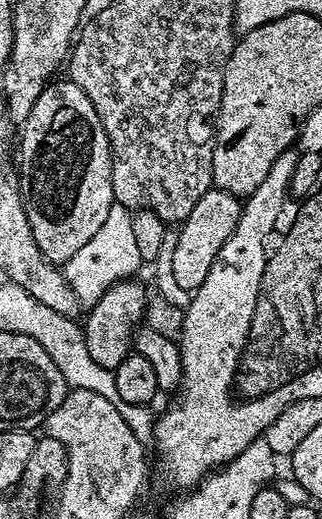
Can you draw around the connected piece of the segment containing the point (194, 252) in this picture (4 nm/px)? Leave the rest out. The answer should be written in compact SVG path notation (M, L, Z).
M213 186L200 201L196 201L192 213L177 228L176 249L173 250L173 276L177 284L188 292L195 292L204 285L204 277L208 277L208 269L212 269L212 261L216 261L216 253L224 249L224 241L232 237L236 225L242 216L243 204L239 196L221 191Z

